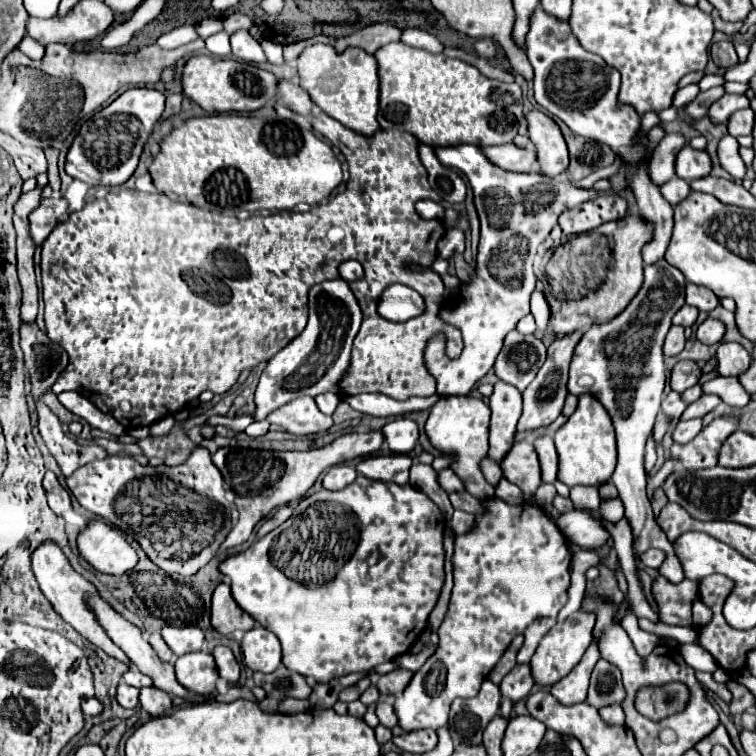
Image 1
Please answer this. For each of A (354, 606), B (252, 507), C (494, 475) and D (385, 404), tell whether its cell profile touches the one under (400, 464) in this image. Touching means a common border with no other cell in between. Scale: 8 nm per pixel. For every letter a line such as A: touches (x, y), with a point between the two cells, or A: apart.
A: touches (383, 480)
B: touches (366, 456)
C: apart
D: apart

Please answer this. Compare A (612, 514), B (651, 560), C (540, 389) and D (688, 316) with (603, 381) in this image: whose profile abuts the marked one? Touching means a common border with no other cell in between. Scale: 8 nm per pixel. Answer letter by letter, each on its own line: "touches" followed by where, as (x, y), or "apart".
A: touches (623, 505)
B: touches (658, 548)
C: touches (570, 361)
D: touches (675, 313)

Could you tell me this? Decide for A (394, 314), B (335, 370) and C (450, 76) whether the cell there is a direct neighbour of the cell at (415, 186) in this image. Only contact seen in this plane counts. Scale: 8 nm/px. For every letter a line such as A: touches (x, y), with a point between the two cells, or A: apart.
A: touches (403, 285)
B: touches (355, 336)
C: touches (403, 131)

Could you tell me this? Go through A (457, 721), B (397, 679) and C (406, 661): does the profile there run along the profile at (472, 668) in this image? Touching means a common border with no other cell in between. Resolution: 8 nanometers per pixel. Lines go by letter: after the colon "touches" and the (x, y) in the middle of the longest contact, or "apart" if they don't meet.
A: touches (462, 698)
B: touches (404, 687)
C: touches (425, 660)

